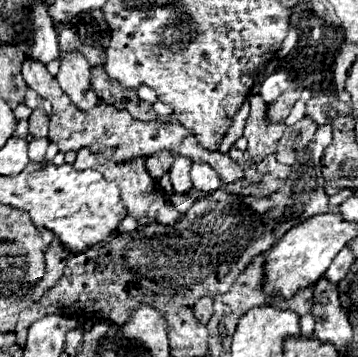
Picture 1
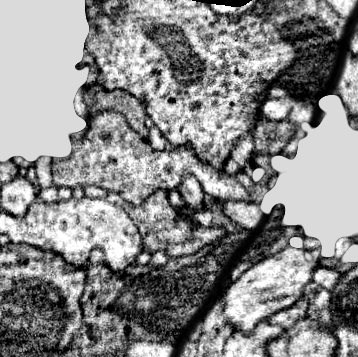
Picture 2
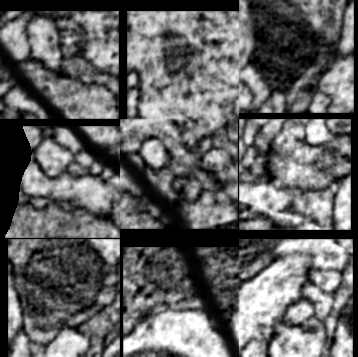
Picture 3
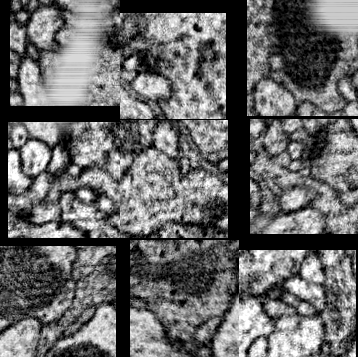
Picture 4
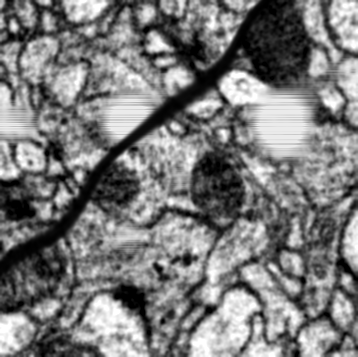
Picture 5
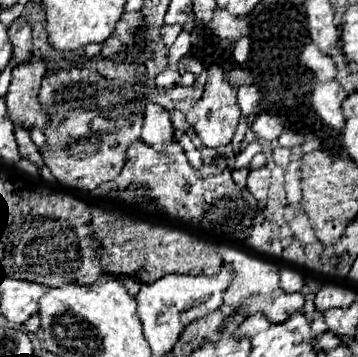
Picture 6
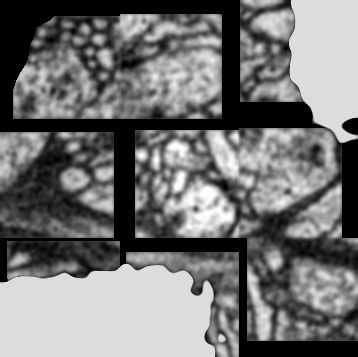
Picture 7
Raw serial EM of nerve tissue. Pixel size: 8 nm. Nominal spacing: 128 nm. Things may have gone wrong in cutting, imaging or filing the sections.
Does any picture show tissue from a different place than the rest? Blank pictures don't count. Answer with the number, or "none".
7

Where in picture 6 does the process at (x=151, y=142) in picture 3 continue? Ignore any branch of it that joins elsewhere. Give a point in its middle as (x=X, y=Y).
(x=158, y=130)

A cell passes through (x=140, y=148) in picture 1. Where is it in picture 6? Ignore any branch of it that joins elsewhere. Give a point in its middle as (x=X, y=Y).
(x=92, y=125)

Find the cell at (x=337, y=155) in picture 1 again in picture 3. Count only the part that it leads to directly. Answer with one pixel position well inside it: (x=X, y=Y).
(x=294, y=164)

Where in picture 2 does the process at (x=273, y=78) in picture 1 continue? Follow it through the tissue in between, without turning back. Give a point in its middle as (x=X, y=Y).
(x=275, y=109)

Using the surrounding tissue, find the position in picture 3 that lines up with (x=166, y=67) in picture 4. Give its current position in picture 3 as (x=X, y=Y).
(x=163, y=72)

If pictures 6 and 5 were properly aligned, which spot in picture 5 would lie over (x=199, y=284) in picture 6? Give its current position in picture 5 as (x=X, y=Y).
(x=185, y=291)

